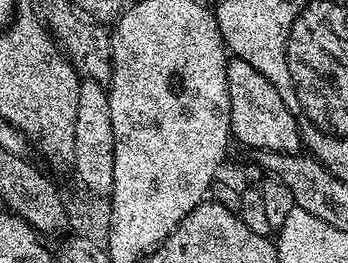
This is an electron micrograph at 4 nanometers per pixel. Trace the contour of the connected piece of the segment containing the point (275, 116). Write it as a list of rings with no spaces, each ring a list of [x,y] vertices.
[[[235,57],[228,60],[228,92],[232,98],[232,139],[252,147],[253,152],[273,151],[283,155],[294,155],[301,150],[302,140],[298,121],[290,109],[286,109],[286,101],[278,97],[278,89],[250,65],[250,61],[242,61]]]

